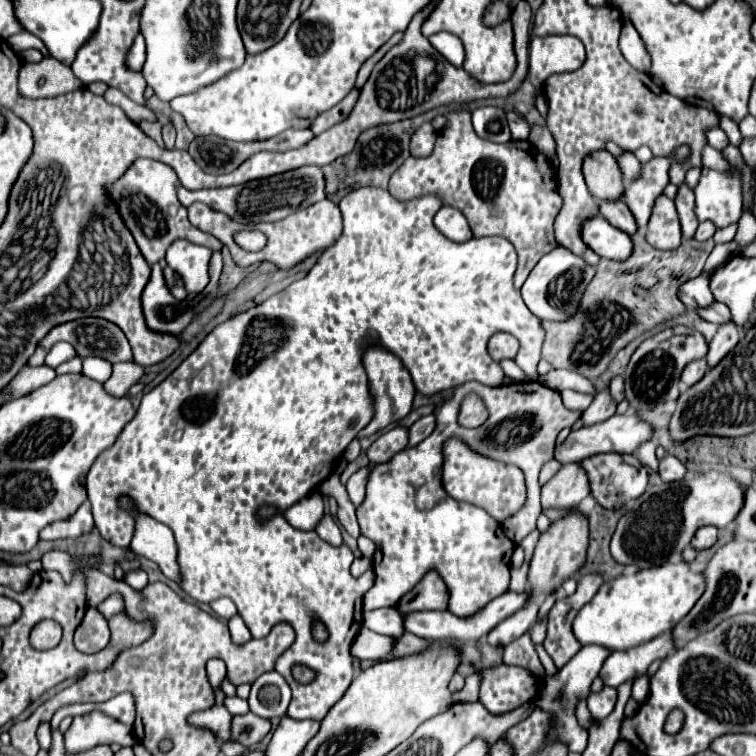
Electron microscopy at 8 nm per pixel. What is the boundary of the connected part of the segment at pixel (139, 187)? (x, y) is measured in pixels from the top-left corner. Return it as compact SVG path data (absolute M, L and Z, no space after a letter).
M140 158L124 172L124 176L116 180L116 184L104 186L106 196L116 204L120 218L124 220L126 228L132 232L148 264L156 264L158 260L162 260L168 246L178 238L186 238L210 250L222 250L220 240L216 240L210 234L204 234L202 230L198 230L188 222L186 208L176 198L176 182L178 182L178 176L170 166L150 158Z

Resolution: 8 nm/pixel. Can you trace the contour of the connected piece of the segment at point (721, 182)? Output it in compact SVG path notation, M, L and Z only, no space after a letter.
M736 166L728 172L702 168L700 180L694 188L698 222L710 220L716 228L736 224L742 216L742 174Z

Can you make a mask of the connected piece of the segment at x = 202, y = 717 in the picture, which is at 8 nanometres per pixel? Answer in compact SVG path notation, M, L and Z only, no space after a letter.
M214 704L214 708L210 708L208 712L196 712L196 714L188 716L188 722L194 724L196 728L212 730L214 736L218 738L218 742L226 742L230 738L232 716L224 706Z

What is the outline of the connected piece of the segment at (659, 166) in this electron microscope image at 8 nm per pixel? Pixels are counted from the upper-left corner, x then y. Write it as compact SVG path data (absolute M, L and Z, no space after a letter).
M679 146L671 157L652 158L650 162L642 164L642 172L634 178L622 194L622 200L628 204L632 216L636 218L638 232L646 230L648 218L652 214L654 200L664 192L668 180L668 168L672 162L683 162L690 156L688 146Z

